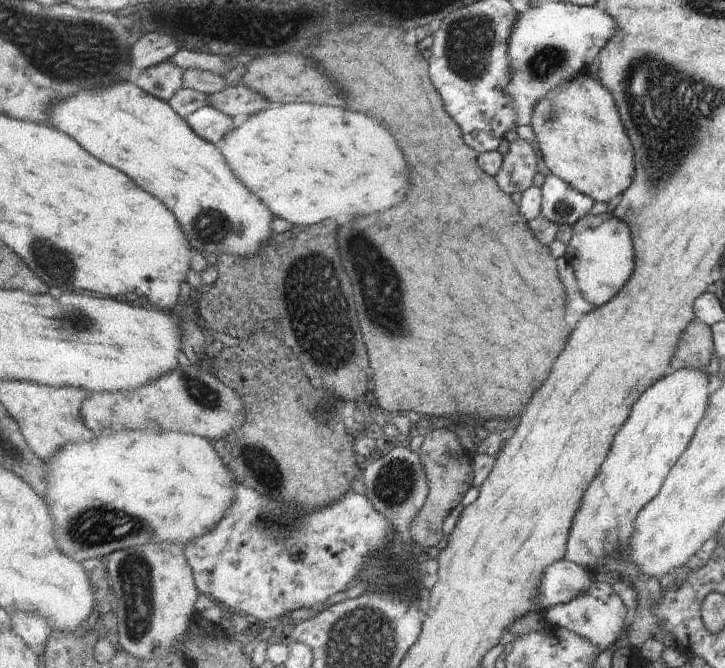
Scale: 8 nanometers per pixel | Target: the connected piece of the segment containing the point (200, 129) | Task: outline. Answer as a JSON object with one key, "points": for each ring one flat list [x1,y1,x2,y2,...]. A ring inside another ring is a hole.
{"points":[[213,105,201,107,186,119,200,137,218,146,239,122]]}

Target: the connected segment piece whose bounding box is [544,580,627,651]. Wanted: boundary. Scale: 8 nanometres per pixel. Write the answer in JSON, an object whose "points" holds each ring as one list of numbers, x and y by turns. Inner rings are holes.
{"points":[[591,580,584,593,581,593,570,603,552,606,544,612,544,617,550,627,565,627,603,651,610,649,610,646,613,646,613,643,623,632,625,614,627,614,627,608,621,603,621,599,613,593,611,586,608,583]]}

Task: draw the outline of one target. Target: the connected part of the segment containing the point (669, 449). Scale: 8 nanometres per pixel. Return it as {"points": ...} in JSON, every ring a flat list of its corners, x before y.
{"points":[[677,369,669,370,664,377,649,385,647,391,643,392,639,399,632,404,631,414,628,416,624,426,616,432,603,464,598,474,591,480,589,488,585,491,583,505,572,524,570,537,568,538,568,551,566,559,583,568,595,569,599,567,609,552,619,549,619,544,611,544,619,538,632,536,633,520,643,510,644,506,657,494,663,484,673,463,681,456,687,443,693,436,695,427,699,424,701,417,707,408,708,378,703,369]]}

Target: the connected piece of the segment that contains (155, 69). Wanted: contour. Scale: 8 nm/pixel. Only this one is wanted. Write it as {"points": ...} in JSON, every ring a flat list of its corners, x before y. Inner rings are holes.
{"points":[[165,61,142,70,135,83,145,92,169,102,184,87,184,72,174,62]]}

